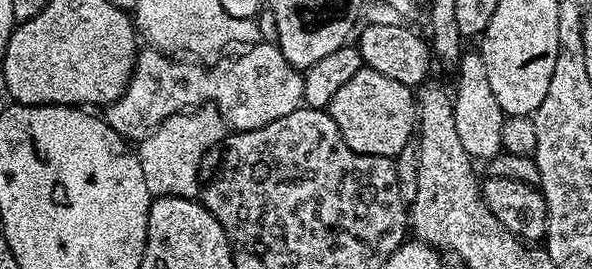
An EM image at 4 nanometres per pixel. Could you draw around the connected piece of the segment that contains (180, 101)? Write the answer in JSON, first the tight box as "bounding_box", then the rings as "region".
{"bounding_box":[103,41,305,141],"region":[[[260,41],[246,46],[242,55],[237,55],[234,59],[221,59],[213,68],[204,67],[204,62],[201,61],[189,61],[193,63],[184,63],[184,58],[170,57],[168,54],[162,53],[156,49],[141,49],[137,53],[137,64],[133,67],[133,76],[129,79],[127,89],[121,94],[114,103],[108,104],[104,108],[103,118],[107,125],[111,125],[111,129],[115,129],[115,133],[119,133],[126,141],[140,141],[148,137],[149,132],[153,128],[158,127],[167,117],[172,115],[180,115],[190,109],[196,109],[202,105],[215,105],[217,112],[224,117],[226,124],[233,131],[250,131],[251,129],[259,129],[263,125],[267,125],[271,121],[279,121],[279,117],[287,117],[287,113],[297,110],[303,103],[303,85],[305,84],[304,74],[298,68],[292,67],[287,61],[287,57],[283,57],[281,48],[276,43],[262,43]]]}

